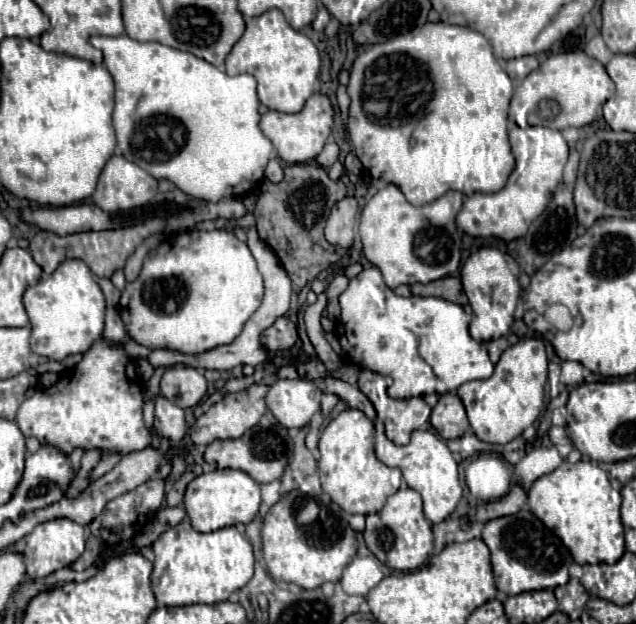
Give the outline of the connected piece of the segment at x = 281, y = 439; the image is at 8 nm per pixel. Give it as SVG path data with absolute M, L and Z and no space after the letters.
M278 423L272 425L256 425L248 429L238 439L226 439L226 441L214 441L208 445L204 453L206 463L210 463L216 469L240 469L246 471L256 483L272 483L282 477L286 465L288 465L288 443L286 435L278 427Z

